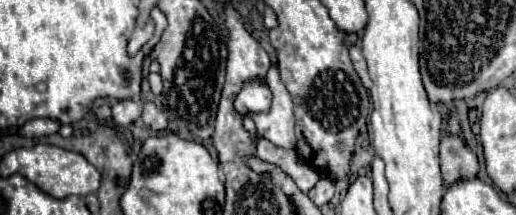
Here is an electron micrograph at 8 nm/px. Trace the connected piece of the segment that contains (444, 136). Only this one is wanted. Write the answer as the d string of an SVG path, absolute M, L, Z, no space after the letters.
M449 131L441 133L441 173L445 187L457 179L471 179L477 175L477 155L465 145L465 139L451 135Z

